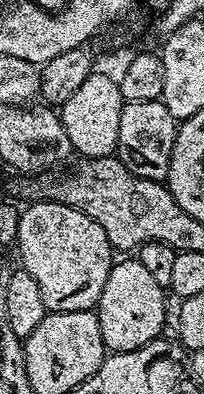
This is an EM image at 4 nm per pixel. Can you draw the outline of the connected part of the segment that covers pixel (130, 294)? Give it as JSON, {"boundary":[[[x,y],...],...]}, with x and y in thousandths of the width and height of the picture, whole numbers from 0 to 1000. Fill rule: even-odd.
{"boundary":[[[613,652],[598,662],[559,665],[544,693],[525,693],[525,723],[505,723],[505,744],[485,754],[466,782],[466,797],[485,815],[485,845],[505,845],[505,865],[515,868],[520,883],[539,893],[569,896],[583,891],[657,891],[681,886],[701,876],[721,876],[745,860],[775,858],[794,848],[789,827],[809,820],[809,749],[819,751],[814,731],[779,723],[779,713],[760,713],[760,703],[740,703],[740,693],[721,693],[721,680],[691,670],[686,655],[672,652]]]}

